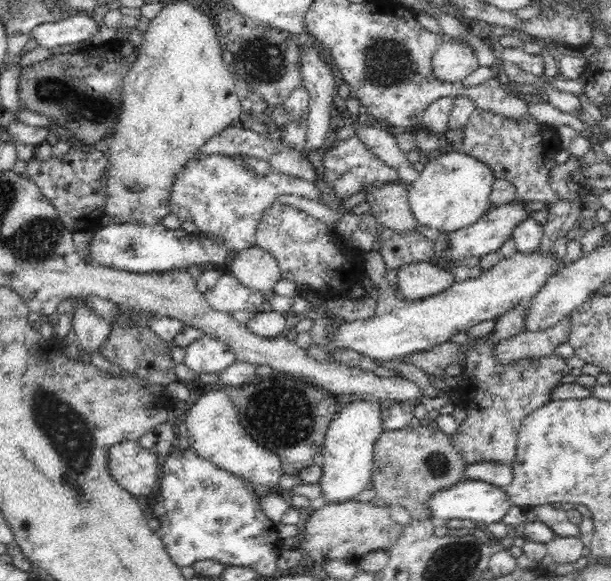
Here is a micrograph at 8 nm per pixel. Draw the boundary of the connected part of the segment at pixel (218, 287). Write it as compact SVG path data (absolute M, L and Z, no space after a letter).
M231 272L222 273L215 286L204 292L204 295L213 310L230 315L241 310L256 314L261 305L266 304L262 292L245 286Z

